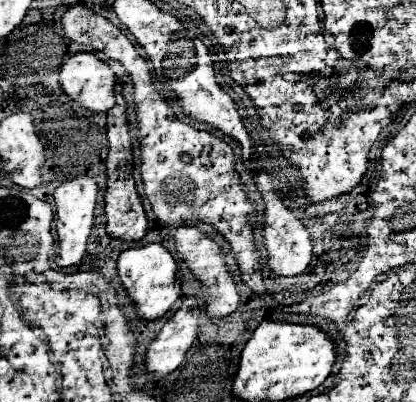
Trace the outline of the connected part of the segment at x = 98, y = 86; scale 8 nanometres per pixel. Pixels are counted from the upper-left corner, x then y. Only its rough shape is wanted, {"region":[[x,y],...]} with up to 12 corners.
{"region":[[95,53],[67,59],[61,89],[81,107],[115,105],[115,75]]}

